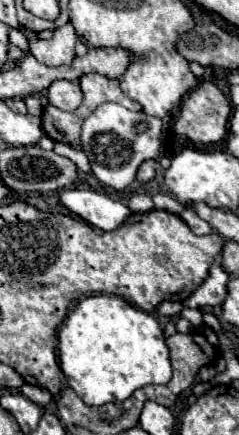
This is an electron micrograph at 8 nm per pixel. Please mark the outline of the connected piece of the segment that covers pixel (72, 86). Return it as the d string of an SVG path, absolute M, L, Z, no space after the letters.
M54 81L46 91L48 103L62 111L76 111L82 103L82 91L78 81Z

